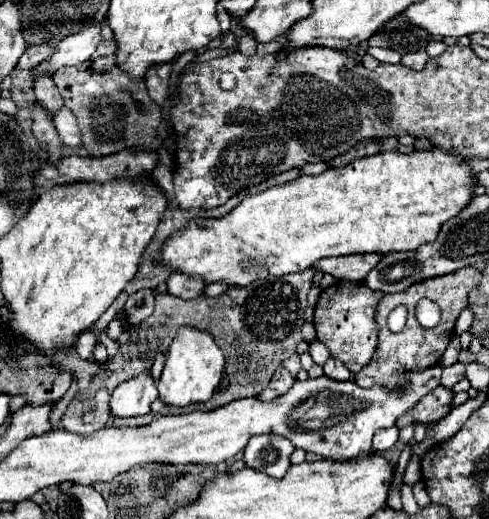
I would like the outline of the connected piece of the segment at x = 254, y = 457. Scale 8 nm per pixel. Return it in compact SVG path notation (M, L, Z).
M262 434L248 442L244 450L244 464L272 478L282 478L290 466L292 452L294 446L292 442L288 442L288 438L280 438L276 434Z

